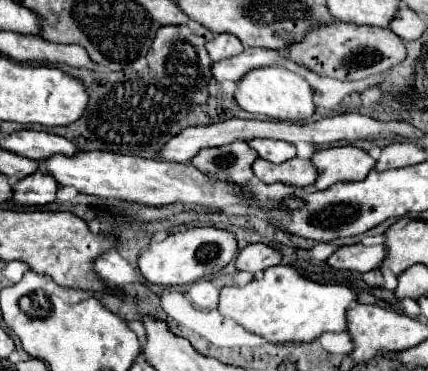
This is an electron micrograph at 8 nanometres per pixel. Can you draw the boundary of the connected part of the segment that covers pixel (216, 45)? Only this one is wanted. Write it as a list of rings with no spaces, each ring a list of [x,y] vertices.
[[[218,33],[218,35],[214,35],[212,41],[206,43],[206,51],[212,61],[234,57],[234,55],[242,53],[242,49],[244,49],[242,43],[230,33]]]

